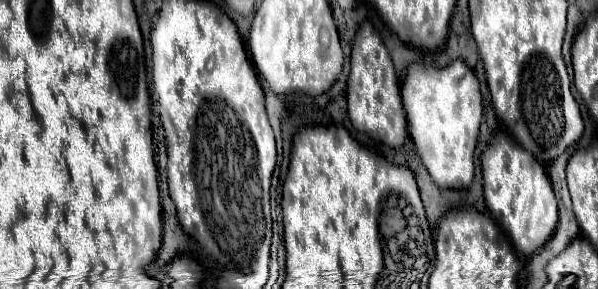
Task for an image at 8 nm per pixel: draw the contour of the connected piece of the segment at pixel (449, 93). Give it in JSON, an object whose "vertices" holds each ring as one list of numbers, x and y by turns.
{"vertices":[[451,61,441,69,413,63,401,83,401,99,409,137,433,181,439,187,469,187,475,173,473,153,483,119,483,99,473,69,461,65,461,61]]}

